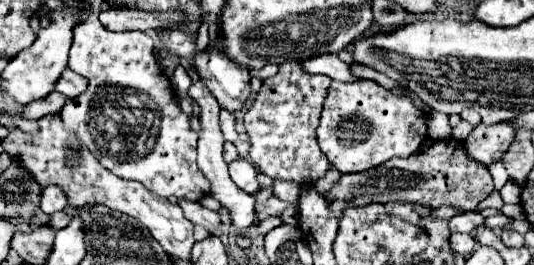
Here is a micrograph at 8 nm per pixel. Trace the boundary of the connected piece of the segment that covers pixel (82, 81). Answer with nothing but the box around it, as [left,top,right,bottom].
[55,69,87,99]

